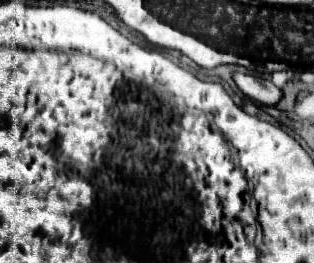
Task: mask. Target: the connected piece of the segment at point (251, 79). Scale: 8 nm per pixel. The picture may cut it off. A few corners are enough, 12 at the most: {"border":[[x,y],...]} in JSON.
{"border":[[233,72],[245,96],[273,106],[281,90],[271,80]]}

